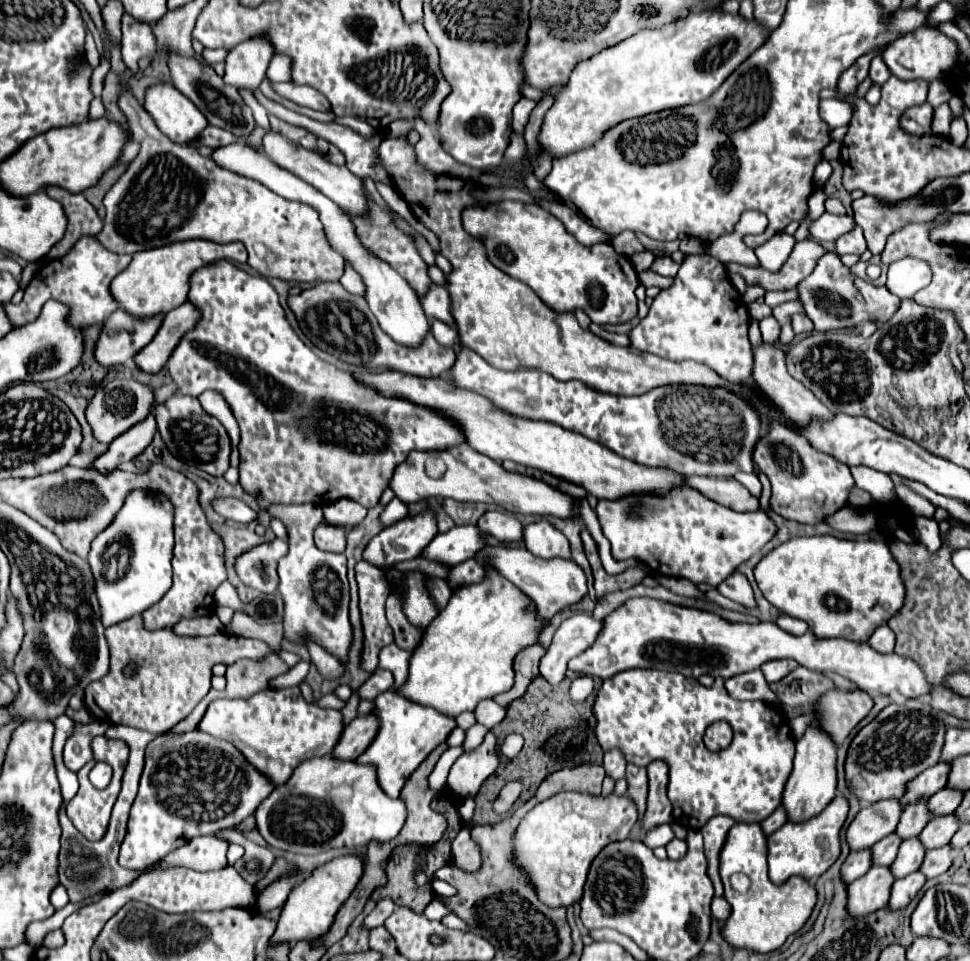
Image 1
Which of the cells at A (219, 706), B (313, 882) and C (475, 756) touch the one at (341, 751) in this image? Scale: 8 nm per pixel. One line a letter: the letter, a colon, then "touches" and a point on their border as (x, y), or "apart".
A: touches (337, 741)
B: apart
C: apart

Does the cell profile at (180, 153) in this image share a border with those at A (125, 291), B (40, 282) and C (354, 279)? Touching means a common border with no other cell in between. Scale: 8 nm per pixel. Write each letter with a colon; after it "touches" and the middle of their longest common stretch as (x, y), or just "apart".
A: touches (198, 238)
B: touches (109, 249)
C: touches (342, 272)

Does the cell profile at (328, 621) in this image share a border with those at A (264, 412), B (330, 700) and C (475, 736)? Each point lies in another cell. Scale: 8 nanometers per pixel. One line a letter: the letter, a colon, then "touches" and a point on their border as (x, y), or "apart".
A: touches (295, 504)
B: apart
C: apart

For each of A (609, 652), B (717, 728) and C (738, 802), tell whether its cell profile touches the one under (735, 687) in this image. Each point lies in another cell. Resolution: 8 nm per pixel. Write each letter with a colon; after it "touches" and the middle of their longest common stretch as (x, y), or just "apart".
A: touches (741, 673)
B: apart
C: touches (746, 700)

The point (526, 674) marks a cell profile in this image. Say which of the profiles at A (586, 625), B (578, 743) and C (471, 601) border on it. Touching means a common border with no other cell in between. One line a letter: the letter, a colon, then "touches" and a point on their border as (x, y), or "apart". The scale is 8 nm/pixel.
A: touches (539, 662)
B: touches (524, 692)
C: touches (513, 670)

